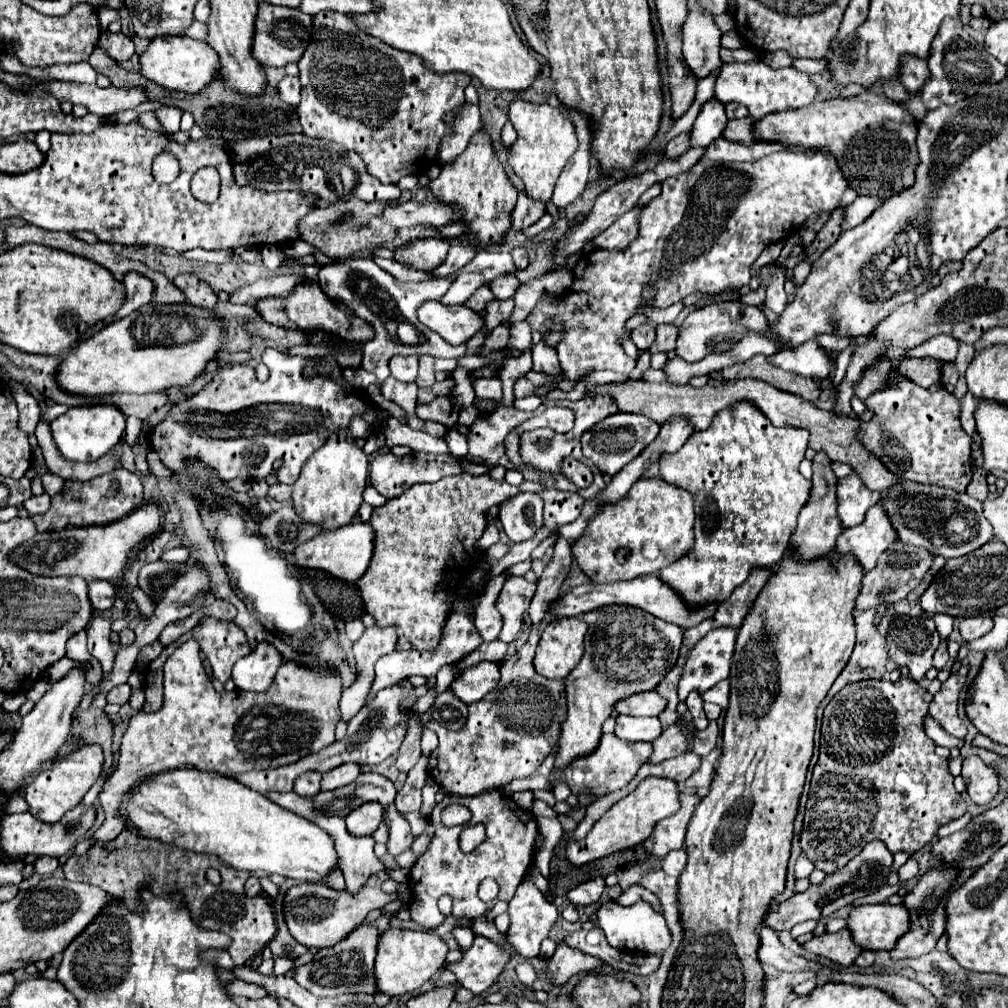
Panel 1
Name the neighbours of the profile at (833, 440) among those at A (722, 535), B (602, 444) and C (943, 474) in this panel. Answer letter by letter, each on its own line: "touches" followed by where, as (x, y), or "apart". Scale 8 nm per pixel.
A: touches (763, 414)
B: touches (642, 415)
C: touches (876, 455)

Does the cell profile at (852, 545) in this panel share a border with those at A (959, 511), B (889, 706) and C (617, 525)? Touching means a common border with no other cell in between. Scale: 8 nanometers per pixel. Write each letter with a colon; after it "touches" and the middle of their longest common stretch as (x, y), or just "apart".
A: touches (890, 519)
B: apart
C: apart

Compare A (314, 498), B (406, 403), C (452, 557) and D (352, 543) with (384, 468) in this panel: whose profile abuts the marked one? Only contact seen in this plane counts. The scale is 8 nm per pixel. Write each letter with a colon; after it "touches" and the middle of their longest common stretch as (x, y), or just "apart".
A: touches (367, 472)
B: apart
C: touches (425, 482)
D: apart

